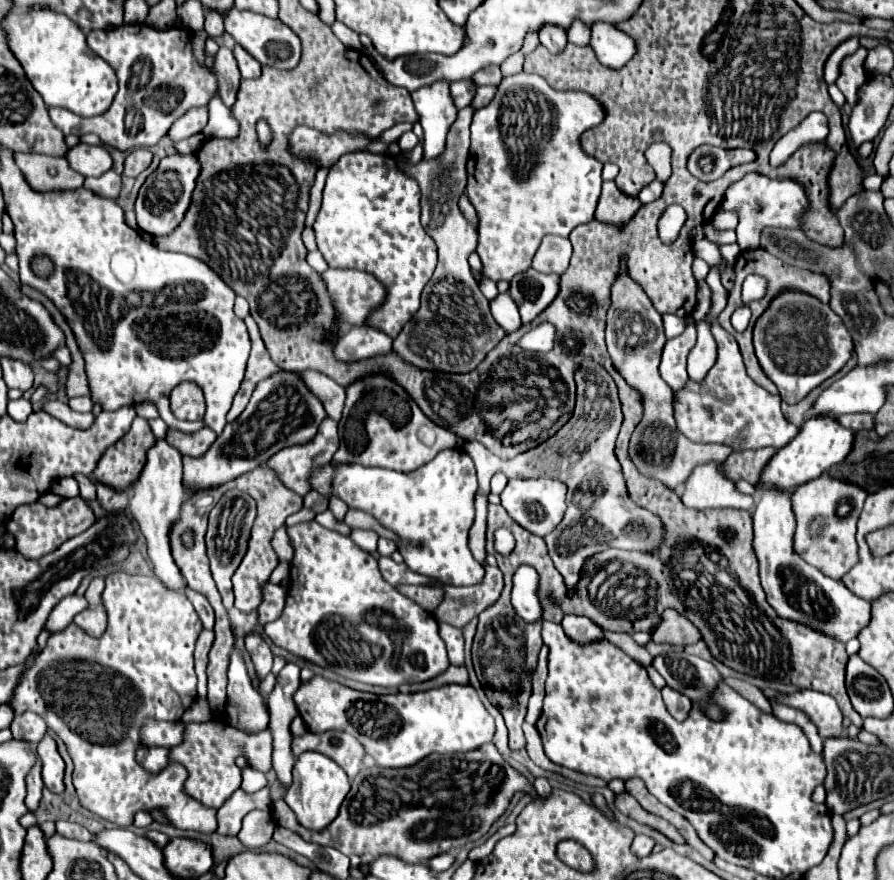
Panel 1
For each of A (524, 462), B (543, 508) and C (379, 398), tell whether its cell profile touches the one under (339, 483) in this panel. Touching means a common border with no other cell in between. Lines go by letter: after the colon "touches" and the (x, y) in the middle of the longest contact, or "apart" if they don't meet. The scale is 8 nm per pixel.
A: touches (474, 466)
B: apart
C: touches (394, 469)

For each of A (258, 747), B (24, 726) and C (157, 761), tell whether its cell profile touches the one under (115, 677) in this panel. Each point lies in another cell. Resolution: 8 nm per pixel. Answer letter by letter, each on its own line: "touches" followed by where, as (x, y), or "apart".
A: touches (185, 792)
B: touches (35, 713)
C: touches (143, 767)

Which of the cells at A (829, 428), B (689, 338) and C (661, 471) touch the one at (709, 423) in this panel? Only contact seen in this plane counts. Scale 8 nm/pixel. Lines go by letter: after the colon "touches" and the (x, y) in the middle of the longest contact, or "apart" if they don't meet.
A: touches (789, 440)
B: touches (682, 385)
C: touches (688, 437)

